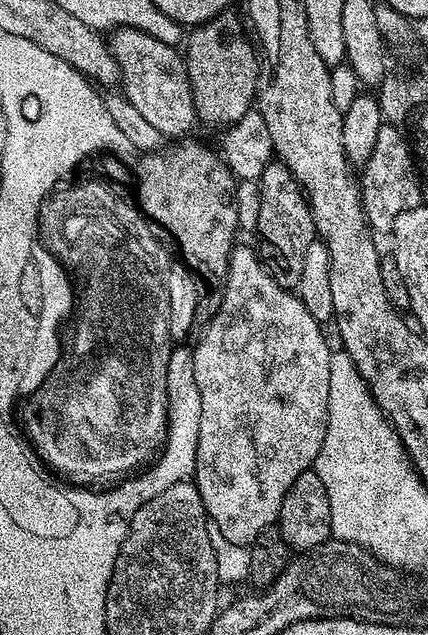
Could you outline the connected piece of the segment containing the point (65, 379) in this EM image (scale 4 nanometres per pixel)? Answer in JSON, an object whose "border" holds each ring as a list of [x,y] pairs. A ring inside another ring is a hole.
{"border":[[[78,188],[78,192],[62,192],[62,196],[54,198],[54,204],[50,204],[50,208],[46,208],[46,212],[42,215],[46,240],[50,240],[50,248],[54,248],[54,254],[60,257],[62,269],[69,274],[71,280],[76,282],[76,290],[74,291],[76,303],[72,317],[72,331],[65,341],[62,356],[60,359],[54,361],[53,366],[49,368],[50,373],[48,374],[48,378],[44,378],[42,385],[35,392],[31,392],[25,397],[26,420],[30,423],[31,436],[36,438],[38,446],[36,452],[40,457],[41,463],[49,466],[55,473],[63,472],[66,476],[75,476],[78,479],[75,481],[78,482],[90,482],[86,480],[110,480],[113,476],[122,478],[127,474],[137,473],[139,469],[149,465],[159,455],[168,427],[166,375],[168,374],[170,353],[176,344],[176,341],[174,341],[174,312],[178,312],[179,326],[186,328],[190,324],[190,319],[194,316],[194,307],[198,304],[198,287],[200,287],[200,284],[194,273],[183,265],[181,259],[173,251],[170,253],[154,237],[153,230],[155,231],[155,229],[152,227],[151,221],[147,220],[131,201],[130,205],[128,201],[121,200],[120,196],[117,191],[106,192],[106,188]],[[49,388],[93,388],[94,391],[98,392],[99,396],[94,400],[96,406],[92,406],[86,411],[78,406],[74,400],[66,400],[63,404],[52,406],[47,410],[48,406],[44,402],[44,398]]]}

